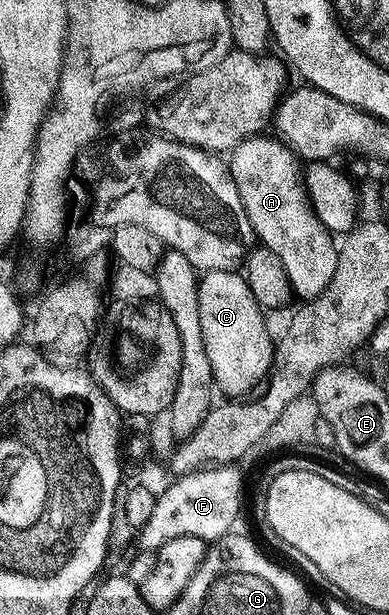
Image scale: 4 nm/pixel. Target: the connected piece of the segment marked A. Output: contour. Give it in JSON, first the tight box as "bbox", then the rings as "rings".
{"bbox":[230,136,338,300],"rings":[[[255,136],[246,138],[230,155],[232,177],[241,191],[241,203],[244,212],[254,229],[254,237],[261,245],[267,246],[284,263],[284,272],[288,272],[290,289],[295,295],[315,300],[329,288],[338,262],[338,249],[335,235],[320,224],[314,210],[306,197],[306,183],[297,154],[289,150],[282,142],[273,137]]]}

